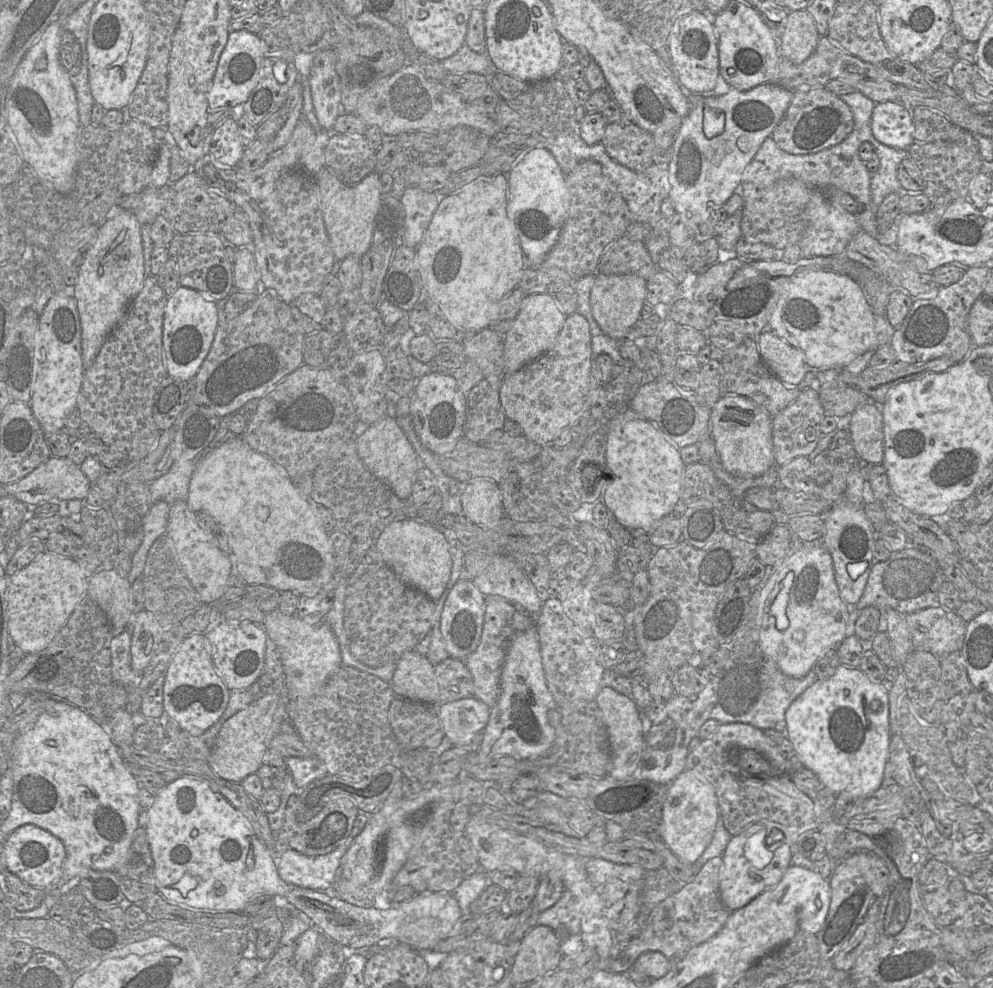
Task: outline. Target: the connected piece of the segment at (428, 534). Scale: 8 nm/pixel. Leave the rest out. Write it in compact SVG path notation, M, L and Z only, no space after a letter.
M411 518L396 519L385 526L375 548L404 584L422 591L434 601L441 597L450 578L452 554L448 541L436 525L418 523Z

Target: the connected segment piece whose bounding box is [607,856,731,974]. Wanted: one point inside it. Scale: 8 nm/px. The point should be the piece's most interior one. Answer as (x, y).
(694, 914)

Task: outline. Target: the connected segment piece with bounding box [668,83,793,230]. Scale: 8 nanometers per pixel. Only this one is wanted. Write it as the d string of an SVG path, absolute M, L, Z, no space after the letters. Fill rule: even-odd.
M765 83L747 91L731 89L721 96L704 97L703 106L690 107L676 132L668 163L669 198L675 211L684 216L694 229L697 230L710 212L722 207L738 189L745 169L783 118L792 93L774 83ZM704 107L720 110L725 116L723 131L712 138L703 133Z

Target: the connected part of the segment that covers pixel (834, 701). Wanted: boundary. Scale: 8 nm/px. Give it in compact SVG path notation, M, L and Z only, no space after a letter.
M840 664L831 677L817 680L791 703L786 711L785 736L792 742L805 768L817 774L823 787L836 794L848 792L855 799L869 798L880 789L892 738L888 694L882 681L871 679L858 667Z

